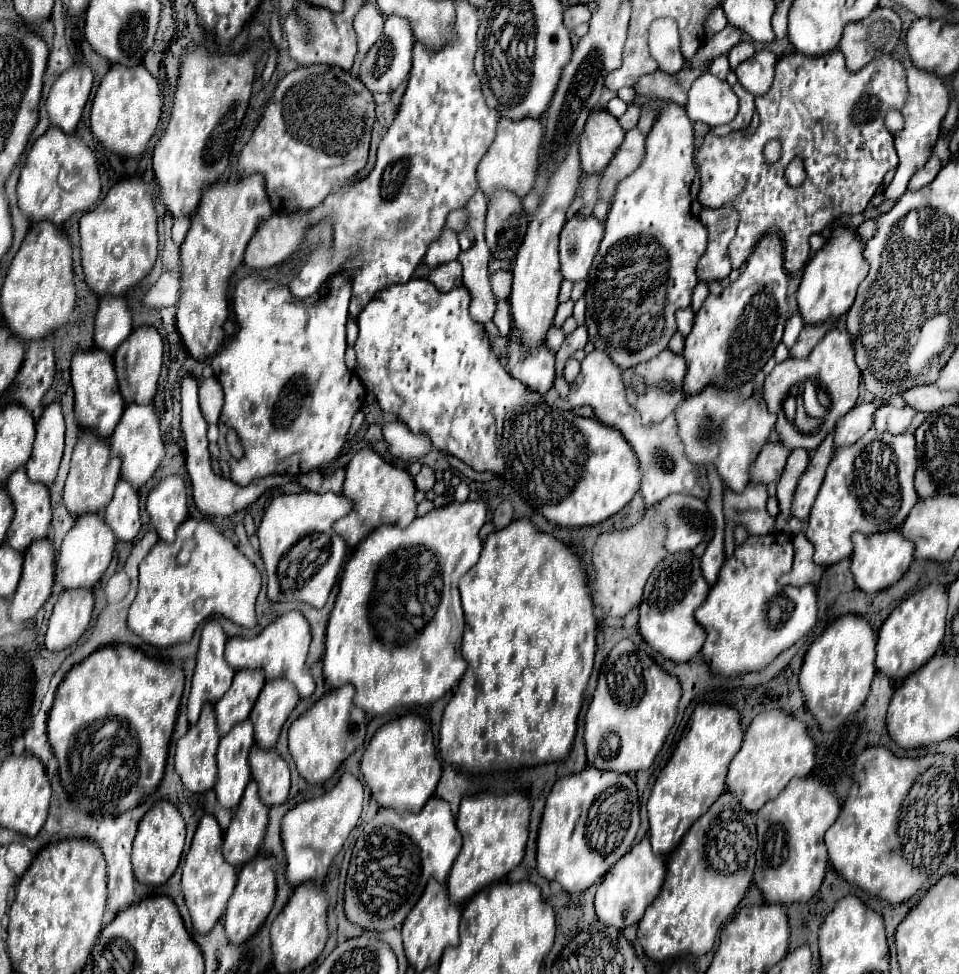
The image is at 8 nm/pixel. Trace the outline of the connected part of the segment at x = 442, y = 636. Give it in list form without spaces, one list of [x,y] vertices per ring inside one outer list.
[[[464,501],[464,503],[450,503],[446,507],[434,507],[430,513],[426,513],[424,517],[416,517],[408,527],[396,527],[396,525],[382,525],[376,531],[372,531],[372,535],[368,535],[356,549],[356,553],[352,555],[352,559],[346,563],[342,579],[340,579],[340,593],[336,597],[332,615],[330,615],[330,623],[328,623],[328,631],[326,631],[326,651],[324,651],[324,679],[332,689],[344,687],[348,683],[352,683],[356,687],[356,707],[360,707],[362,711],[366,711],[368,715],[384,715],[394,707],[400,705],[430,705],[436,703],[440,697],[444,697],[446,691],[450,691],[454,687],[454,683],[460,681],[460,677],[464,675],[468,663],[464,661],[464,657],[460,657],[460,641],[462,641],[462,633],[464,633],[464,611],[462,611],[462,603],[460,603],[460,593],[456,589],[456,565],[462,559],[464,553],[468,553],[468,559],[472,559],[472,565],[478,561],[480,551],[482,551],[482,541],[478,537],[480,527],[484,525],[486,519],[486,505],[482,501]]]

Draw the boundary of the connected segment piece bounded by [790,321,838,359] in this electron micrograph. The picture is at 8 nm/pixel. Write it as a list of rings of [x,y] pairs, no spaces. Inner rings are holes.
[[[830,321],[830,323],[822,323],[822,325],[814,325],[814,327],[812,325],[804,325],[804,329],[802,329],[798,341],[796,341],[796,345],[790,349],[790,357],[796,357],[796,359],[808,357],[810,351],[818,345],[818,341],[826,335],[826,331],[830,327],[834,327],[834,325],[838,325],[838,323]]]

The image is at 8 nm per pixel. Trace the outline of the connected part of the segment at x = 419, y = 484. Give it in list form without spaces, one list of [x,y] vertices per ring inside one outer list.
[[[422,465],[422,471],[414,477],[414,483],[416,483],[416,489],[418,491],[430,491],[436,483],[436,475],[434,475],[434,469],[428,467],[428,465]]]

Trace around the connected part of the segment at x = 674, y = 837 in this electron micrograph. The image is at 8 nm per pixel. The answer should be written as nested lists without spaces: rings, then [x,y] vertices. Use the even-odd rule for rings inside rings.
[[[698,705],[686,731],[670,761],[660,771],[648,799],[650,843],[658,855],[674,851],[692,823],[724,793],[728,763],[738,753],[744,739],[740,713],[728,705]]]

